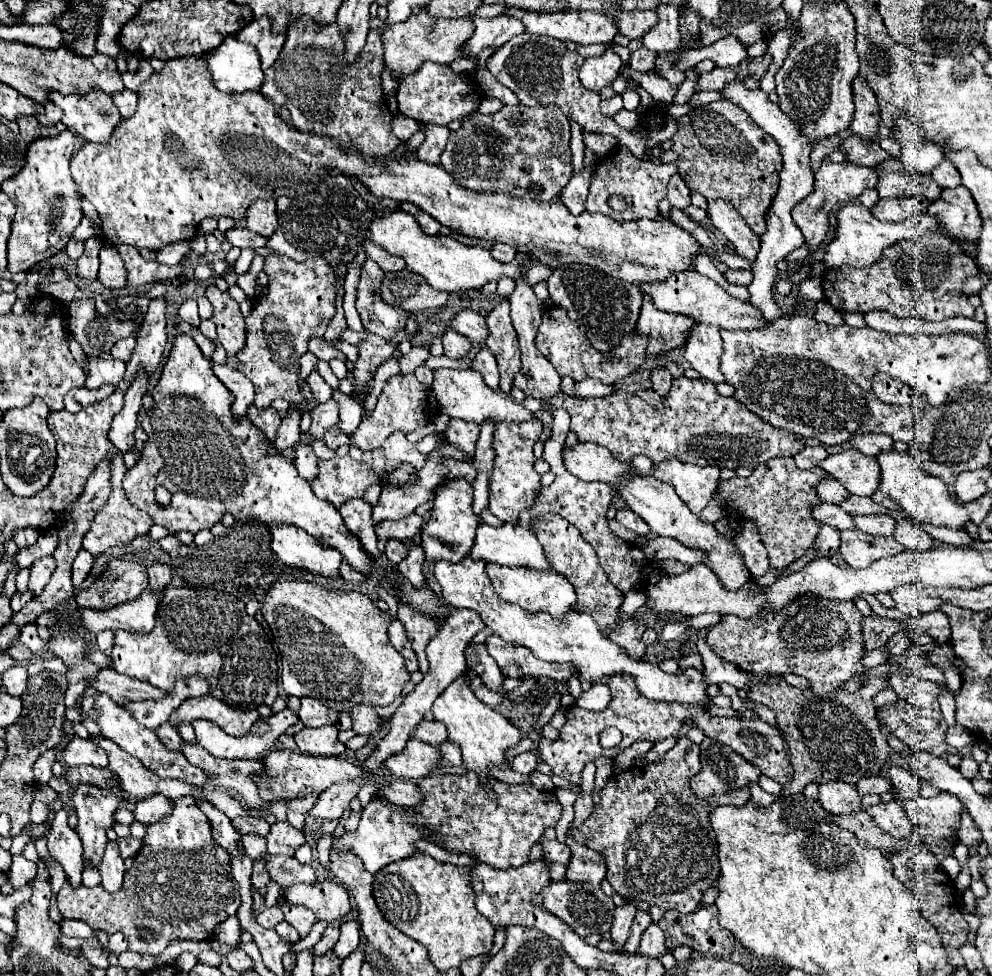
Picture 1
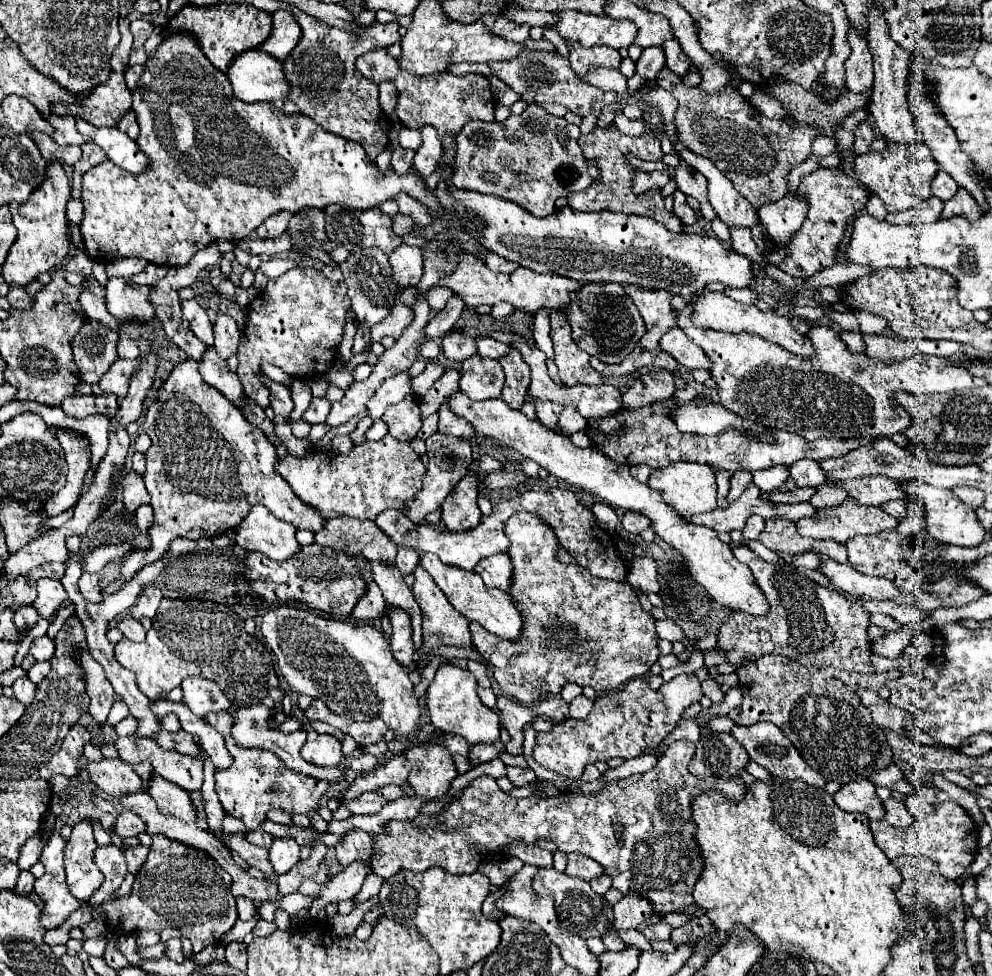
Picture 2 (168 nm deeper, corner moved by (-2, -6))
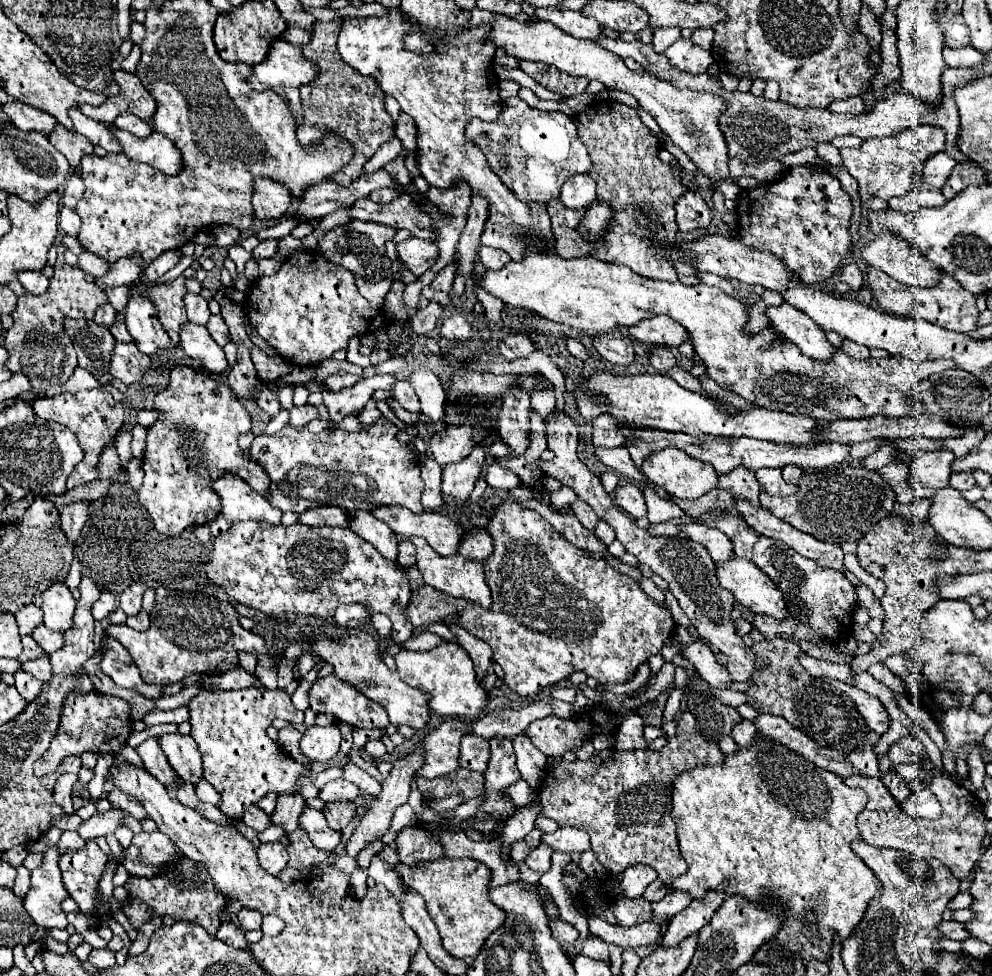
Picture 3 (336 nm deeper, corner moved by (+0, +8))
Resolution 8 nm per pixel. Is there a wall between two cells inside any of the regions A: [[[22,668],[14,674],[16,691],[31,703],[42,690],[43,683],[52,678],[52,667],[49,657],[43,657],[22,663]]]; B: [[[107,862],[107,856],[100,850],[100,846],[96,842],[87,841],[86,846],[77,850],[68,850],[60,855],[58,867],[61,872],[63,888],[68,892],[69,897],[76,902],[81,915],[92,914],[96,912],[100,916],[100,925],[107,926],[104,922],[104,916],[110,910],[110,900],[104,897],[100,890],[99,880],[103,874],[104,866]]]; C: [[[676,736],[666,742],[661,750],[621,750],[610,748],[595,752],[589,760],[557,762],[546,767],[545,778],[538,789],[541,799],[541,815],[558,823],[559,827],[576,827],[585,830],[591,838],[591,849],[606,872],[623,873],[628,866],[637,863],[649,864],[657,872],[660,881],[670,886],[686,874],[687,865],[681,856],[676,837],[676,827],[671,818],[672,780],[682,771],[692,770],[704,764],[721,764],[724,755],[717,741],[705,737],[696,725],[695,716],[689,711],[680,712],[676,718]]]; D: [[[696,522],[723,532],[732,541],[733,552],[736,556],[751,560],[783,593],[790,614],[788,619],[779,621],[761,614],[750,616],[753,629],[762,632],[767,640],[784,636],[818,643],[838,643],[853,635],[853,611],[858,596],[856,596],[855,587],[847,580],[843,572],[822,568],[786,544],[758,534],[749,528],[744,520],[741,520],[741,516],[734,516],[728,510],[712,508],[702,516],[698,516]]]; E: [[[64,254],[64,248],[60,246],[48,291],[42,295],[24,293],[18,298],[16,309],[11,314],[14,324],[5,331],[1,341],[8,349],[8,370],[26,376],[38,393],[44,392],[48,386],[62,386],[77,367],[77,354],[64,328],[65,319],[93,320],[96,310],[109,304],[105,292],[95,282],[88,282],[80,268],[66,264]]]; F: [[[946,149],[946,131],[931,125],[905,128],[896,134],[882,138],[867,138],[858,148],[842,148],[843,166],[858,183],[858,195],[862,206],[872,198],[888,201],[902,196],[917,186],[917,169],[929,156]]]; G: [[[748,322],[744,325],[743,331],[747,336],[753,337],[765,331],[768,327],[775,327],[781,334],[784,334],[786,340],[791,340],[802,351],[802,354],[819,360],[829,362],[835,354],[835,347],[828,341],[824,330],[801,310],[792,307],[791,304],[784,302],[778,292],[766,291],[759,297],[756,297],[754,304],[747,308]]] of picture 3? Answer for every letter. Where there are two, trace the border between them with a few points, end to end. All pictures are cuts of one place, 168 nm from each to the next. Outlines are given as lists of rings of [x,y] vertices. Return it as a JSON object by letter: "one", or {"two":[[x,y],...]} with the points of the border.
{"A":{"two":[[21,669],[31,673],[42,683]]},"B":"one","C":"one","D":"one","E":"one","F":"one","G":{"two":[[783,302],[772,305],[766,310],[771,326]]}}

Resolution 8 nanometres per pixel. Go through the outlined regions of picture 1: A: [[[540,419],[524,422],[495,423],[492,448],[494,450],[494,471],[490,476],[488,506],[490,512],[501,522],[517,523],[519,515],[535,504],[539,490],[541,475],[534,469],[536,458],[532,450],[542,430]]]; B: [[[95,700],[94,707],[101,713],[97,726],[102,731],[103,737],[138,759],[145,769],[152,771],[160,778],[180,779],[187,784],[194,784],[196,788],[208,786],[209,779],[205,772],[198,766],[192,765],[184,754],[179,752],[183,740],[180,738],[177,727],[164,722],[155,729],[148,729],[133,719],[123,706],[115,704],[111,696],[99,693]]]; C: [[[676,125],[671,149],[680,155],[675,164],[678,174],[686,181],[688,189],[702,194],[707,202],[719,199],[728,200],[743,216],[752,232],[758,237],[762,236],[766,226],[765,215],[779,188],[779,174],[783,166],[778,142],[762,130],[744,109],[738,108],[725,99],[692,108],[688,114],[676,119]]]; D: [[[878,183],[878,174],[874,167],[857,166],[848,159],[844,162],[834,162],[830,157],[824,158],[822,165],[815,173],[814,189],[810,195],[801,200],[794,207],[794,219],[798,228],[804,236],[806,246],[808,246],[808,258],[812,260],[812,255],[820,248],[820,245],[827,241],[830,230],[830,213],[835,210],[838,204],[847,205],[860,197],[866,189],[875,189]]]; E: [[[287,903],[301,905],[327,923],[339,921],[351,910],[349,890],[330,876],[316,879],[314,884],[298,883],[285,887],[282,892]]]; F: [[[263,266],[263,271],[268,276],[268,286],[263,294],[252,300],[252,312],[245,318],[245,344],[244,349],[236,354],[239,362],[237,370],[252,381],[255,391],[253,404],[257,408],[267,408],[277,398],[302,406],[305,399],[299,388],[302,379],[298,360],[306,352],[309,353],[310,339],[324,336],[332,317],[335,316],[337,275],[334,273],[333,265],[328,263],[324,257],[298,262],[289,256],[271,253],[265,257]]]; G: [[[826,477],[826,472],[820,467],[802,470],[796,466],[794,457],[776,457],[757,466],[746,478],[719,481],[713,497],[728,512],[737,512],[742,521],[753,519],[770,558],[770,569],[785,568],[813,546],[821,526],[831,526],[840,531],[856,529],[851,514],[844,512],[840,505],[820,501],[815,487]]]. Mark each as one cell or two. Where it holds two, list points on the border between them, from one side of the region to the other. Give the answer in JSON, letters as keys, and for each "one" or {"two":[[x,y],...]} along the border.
{"A":"one","B":{"two":[[153,729],[154,734],[167,747],[178,751]]},"C":"one","D":"one","E":"one","F":"one","G":{"two":[[821,503],[814,506],[810,513],[823,524]]}}

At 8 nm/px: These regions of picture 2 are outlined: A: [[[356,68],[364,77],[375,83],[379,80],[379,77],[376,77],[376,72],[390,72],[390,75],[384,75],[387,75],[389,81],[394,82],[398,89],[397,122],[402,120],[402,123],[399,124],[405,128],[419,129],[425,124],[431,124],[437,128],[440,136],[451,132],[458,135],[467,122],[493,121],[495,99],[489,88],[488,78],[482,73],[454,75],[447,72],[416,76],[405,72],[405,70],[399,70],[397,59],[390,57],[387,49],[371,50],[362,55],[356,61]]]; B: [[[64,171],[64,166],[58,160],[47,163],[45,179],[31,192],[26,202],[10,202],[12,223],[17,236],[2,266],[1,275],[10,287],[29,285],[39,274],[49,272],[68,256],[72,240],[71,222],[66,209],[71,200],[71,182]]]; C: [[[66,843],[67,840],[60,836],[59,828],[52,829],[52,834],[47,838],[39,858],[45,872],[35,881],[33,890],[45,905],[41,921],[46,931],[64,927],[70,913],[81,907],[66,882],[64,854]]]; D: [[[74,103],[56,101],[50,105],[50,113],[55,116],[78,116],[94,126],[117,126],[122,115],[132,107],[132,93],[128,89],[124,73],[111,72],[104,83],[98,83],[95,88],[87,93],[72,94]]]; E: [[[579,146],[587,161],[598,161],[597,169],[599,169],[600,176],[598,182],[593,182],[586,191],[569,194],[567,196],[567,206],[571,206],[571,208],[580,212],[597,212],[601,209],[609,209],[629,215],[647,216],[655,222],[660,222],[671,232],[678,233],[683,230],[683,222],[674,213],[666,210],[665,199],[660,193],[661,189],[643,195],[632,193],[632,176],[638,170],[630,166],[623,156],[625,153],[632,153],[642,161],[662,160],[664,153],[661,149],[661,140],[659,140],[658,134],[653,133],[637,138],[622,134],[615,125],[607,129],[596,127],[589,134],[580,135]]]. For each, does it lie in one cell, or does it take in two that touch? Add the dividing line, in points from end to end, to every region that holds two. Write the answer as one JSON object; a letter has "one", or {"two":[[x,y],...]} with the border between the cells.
{"A":"one","B":"one","C":"one","D":"one","E":"one"}

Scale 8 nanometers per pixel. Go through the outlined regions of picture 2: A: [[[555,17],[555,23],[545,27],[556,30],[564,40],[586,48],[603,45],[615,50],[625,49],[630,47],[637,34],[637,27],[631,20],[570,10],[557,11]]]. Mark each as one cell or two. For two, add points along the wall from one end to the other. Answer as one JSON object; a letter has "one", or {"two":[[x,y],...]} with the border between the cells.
{"A":"one"}

